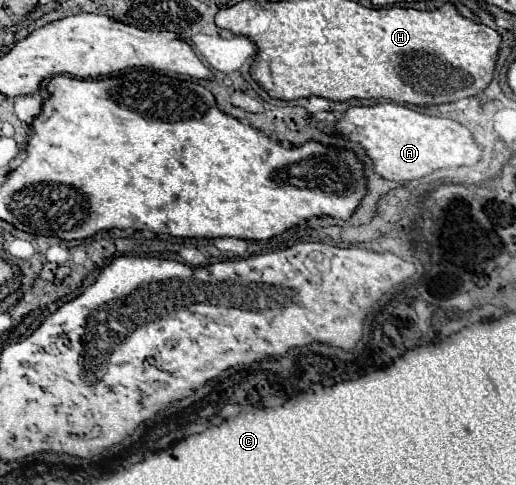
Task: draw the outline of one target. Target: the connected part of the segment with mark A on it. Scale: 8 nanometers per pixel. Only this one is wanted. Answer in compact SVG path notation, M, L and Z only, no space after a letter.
M392 102L350 106L342 118L336 120L334 132L342 134L350 142L358 142L372 160L374 172L386 180L396 182L416 180L438 168L472 166L480 158L480 148L474 144L470 130L462 124L450 118L426 116Z

